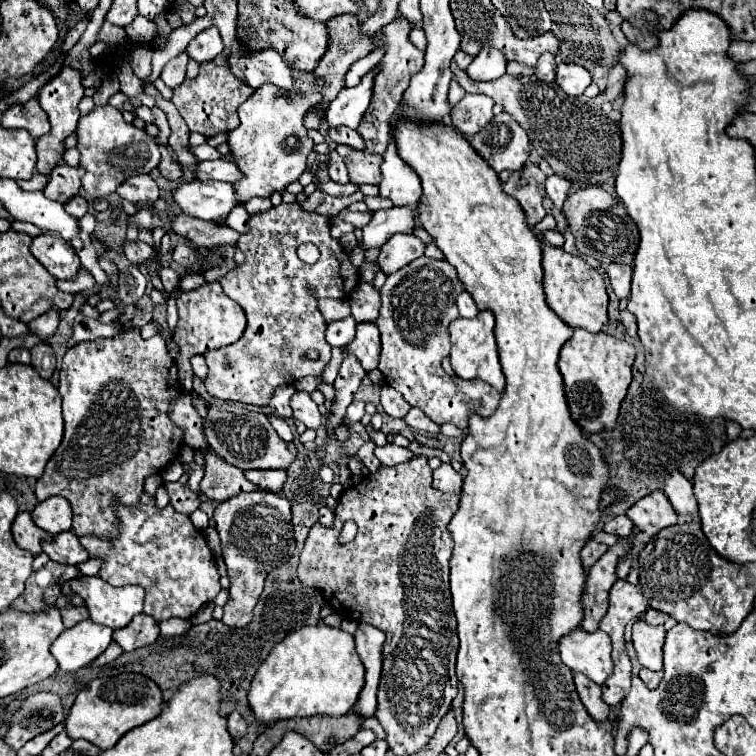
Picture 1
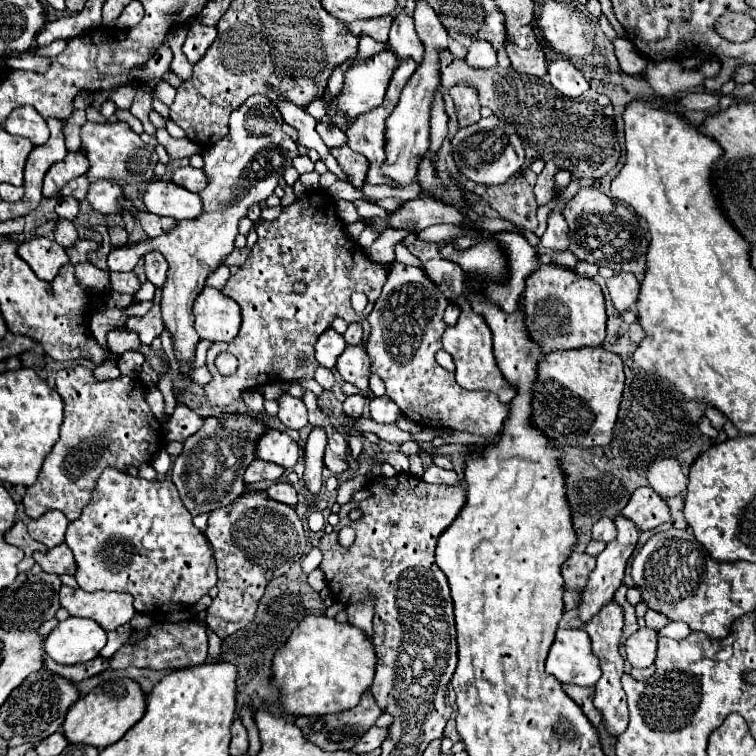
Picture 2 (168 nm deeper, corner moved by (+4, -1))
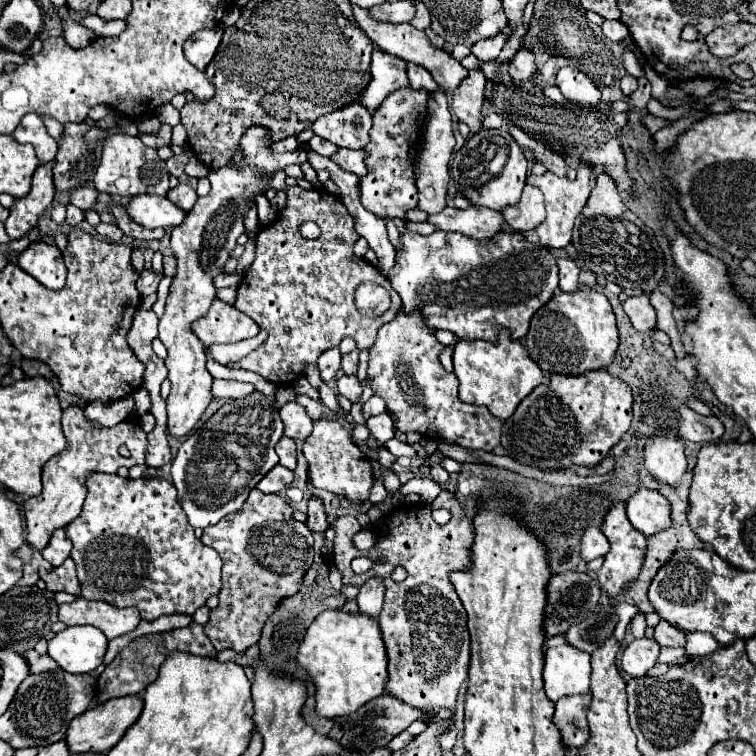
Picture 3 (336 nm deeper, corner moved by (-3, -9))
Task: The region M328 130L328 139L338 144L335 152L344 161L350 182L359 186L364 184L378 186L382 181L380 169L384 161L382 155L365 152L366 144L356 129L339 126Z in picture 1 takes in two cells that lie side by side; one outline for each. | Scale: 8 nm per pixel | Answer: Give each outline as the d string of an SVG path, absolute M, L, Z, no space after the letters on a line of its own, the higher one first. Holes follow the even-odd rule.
M346 126L331 127L328 129L328 139L337 144L348 145L352 149L365 150L363 137L359 135L356 129L351 129Z
M338 144L335 152L340 155L351 183L355 185L373 184L379 185L382 181L381 164L383 157L380 154L365 152Z

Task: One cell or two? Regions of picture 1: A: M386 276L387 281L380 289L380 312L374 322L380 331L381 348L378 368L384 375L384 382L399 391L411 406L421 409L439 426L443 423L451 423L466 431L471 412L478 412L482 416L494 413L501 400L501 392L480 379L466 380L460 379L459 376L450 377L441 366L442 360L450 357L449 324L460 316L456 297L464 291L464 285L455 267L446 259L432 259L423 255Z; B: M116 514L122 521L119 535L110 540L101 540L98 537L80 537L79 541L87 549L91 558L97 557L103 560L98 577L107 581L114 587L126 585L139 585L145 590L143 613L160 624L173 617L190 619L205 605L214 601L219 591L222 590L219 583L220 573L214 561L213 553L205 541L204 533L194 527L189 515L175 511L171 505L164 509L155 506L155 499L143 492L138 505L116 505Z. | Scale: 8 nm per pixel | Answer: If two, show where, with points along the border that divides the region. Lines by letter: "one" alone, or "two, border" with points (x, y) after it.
A: one
B: one

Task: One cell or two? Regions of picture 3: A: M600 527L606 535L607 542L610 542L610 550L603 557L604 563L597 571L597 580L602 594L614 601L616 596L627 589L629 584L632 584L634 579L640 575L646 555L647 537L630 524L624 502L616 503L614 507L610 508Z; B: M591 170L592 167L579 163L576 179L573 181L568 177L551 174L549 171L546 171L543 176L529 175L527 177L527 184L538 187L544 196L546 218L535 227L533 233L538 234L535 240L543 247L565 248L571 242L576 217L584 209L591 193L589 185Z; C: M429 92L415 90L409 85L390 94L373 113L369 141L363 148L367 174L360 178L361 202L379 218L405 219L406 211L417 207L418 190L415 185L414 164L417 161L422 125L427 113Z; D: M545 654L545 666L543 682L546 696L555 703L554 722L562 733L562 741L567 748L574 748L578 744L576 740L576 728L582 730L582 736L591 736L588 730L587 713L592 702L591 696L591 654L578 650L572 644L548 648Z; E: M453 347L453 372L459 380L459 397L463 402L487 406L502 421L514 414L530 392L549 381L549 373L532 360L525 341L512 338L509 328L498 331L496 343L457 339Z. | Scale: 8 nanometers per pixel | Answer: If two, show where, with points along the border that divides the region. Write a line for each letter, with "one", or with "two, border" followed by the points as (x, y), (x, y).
A: one
B: one
C: one
D: two, border (590, 693), (566, 694), (555, 703)
E: one

